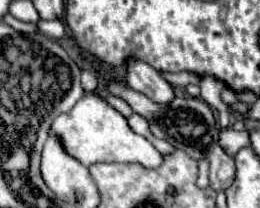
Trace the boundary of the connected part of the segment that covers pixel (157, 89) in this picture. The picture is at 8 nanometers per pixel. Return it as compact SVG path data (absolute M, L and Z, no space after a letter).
M138 58L128 60L126 82L128 86L132 86L134 90L140 90L142 94L146 94L150 100L158 104L168 104L174 98L172 86L160 76L160 72Z

